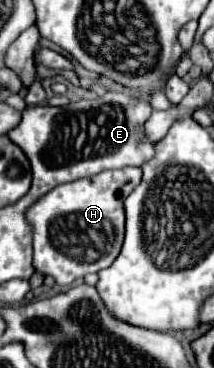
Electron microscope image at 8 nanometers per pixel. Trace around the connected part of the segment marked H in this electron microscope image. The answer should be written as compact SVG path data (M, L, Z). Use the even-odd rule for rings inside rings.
M140 167L102 171L92 177L62 183L52 191L48 191L46 195L42 195L34 205L30 205L26 211L26 221L32 225L32 237L34 237L34 269L40 271L42 275L54 277L58 285L72 285L76 279L82 279L88 273L98 273L106 269L120 253L124 241L124 199L140 183L140 177L142 177Z

